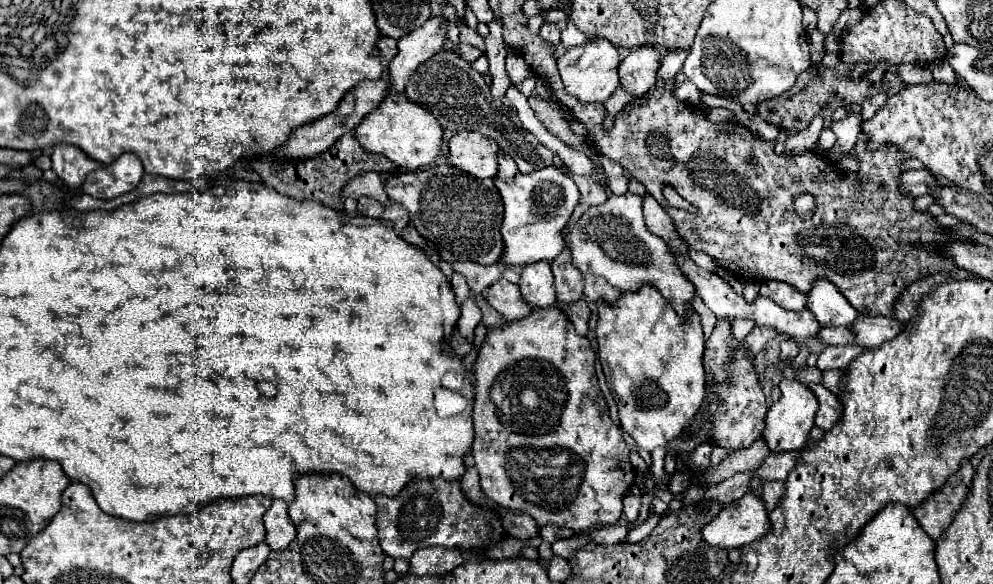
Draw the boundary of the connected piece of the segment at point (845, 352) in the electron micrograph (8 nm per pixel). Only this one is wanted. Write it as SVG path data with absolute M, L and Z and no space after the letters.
M848 345L848 347L826 347L820 357L816 367L826 371L826 369L846 369L860 353L866 353L866 347L860 345Z

